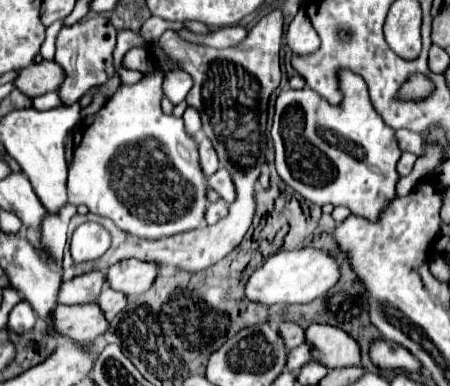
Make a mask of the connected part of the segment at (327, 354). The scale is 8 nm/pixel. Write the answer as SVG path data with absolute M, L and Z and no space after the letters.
M311 325L305 329L305 343L311 347L313 359L327 369L357 367L361 361L359 345L339 327Z

